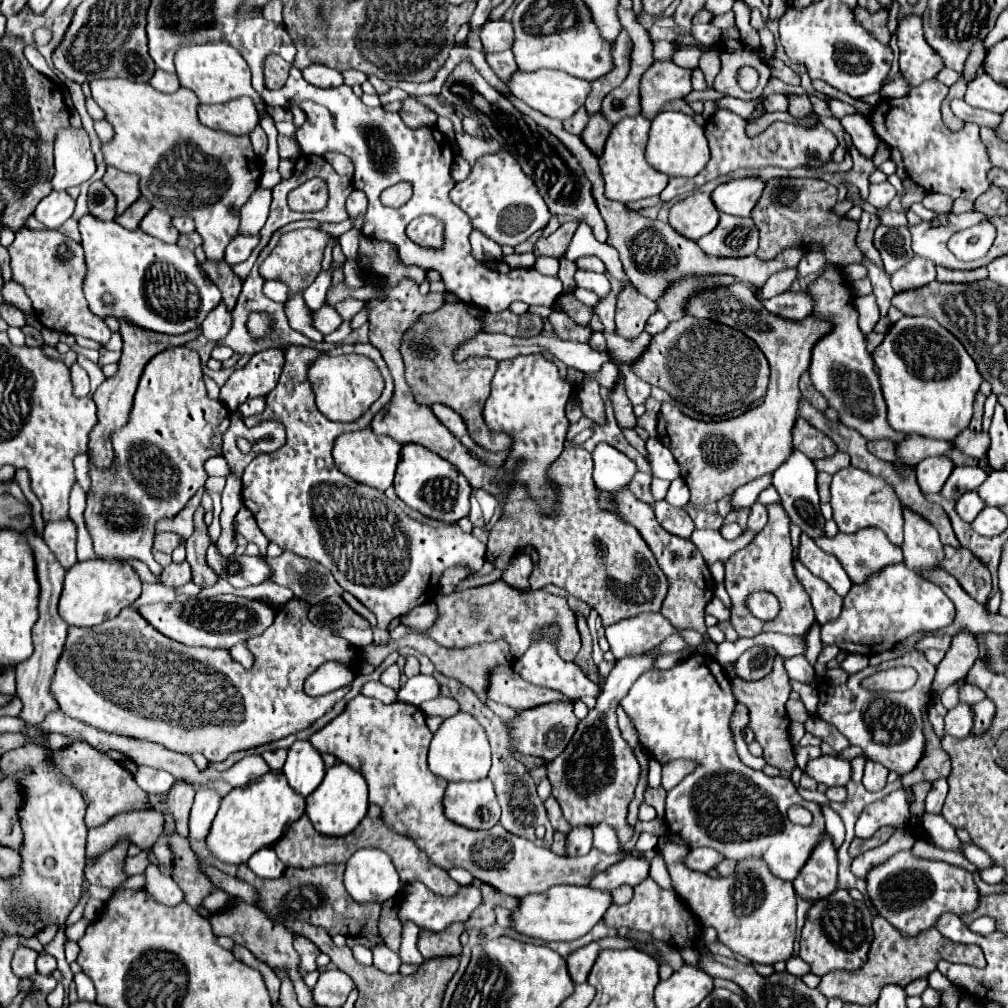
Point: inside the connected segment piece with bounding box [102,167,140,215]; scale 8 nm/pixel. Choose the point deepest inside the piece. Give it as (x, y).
(124, 185)

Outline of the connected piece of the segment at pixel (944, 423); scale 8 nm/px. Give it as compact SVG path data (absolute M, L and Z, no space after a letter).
M902 317L890 327L880 347L874 351L874 363L880 373L882 393L888 405L888 423L900 433L920 433L932 439L954 439L964 431L972 419L972 403L982 377L976 369L976 363L966 353L964 345L944 329L936 319L930 317Z

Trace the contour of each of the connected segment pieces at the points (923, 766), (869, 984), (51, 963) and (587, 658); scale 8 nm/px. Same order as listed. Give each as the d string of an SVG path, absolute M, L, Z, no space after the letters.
M926 719L926 753L922 757L922 761L916 765L916 769L912 769L910 773L902 775L900 781L904 787L912 787L920 781L936 781L940 777L948 777L950 773L950 757L944 753L940 739L934 735L932 725Z
M876 915L872 919L874 939L868 951L868 961L862 969L854 973L846 971L834 971L822 977L818 989L824 993L826 999L840 999L842 1003L856 1003L856 1005L872 1005L878 1001L880 989L884 985L900 985L906 987L908 983L916 979L926 979L938 965L938 961L946 959L952 963L972 965L972 967L984 967L984 955L978 945L964 945L964 943L952 943L946 937L942 937L936 929L928 929L916 937L902 937L884 917Z
M40 955L38 959L36 959L36 971L38 973L42 973L42 975L48 975L48 973L52 973L54 969L56 969L56 959L54 957L50 957L50 955Z
M576 613L576 617L578 617L578 629L580 629L580 635L582 635L582 649L576 655L574 663L586 673L586 677L590 681L596 683L598 681L598 667L592 661L592 639L590 639L590 631L588 631L588 625L586 625L586 617L582 613Z

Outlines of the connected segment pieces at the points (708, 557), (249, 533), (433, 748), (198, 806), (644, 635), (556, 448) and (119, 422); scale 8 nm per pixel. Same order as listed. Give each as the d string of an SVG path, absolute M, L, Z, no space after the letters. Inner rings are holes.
M694 529L690 541L698 547L704 561L708 565L712 565L716 561L726 561L732 553L750 545L750 541L754 537L756 537L756 531L752 531L752 529L746 529L736 541L726 541L720 535L720 531L714 531L714 529Z
M242 507L242 509L238 511L238 515L236 515L236 531L238 531L244 539L256 543L260 556L266 558L268 539L262 535L262 531L260 531L258 525L256 525L254 515L252 515L246 507Z
M460 711L454 717L444 719L440 729L432 737L428 751L428 767L434 775L444 777L446 781L478 781L488 775L490 771L488 737L472 715Z
M200 787L194 797L194 805L190 811L190 835L188 839L202 839L208 835L210 825L220 807L220 795L212 787Z
M642 613L640 617L624 619L612 627L606 627L606 639L616 659L628 655L640 655L660 645L668 635L680 633L692 647L704 643L704 635L690 629L674 629L662 613Z
M520 355L500 361L492 381L492 393L484 407L484 421L492 431L514 435L506 467L510 469L514 481L528 483L528 491L546 515L552 513L554 505L558 503L558 495L550 487L546 471L564 449L566 431L570 427L564 409L570 395L572 385L566 379L560 379L558 367L554 363L546 361L542 355Z
M120 321L120 337L122 337L122 357L120 357L120 363L118 363L118 371L114 377L106 379L96 391L94 391L94 403L98 407L98 425L92 429L90 433L90 447L92 447L92 453L94 453L94 463L98 467L108 467L112 465L112 445L110 445L110 435L124 427L126 421L128 421L128 413L132 409L132 399L134 399L134 393L136 393L136 385L138 385L138 379L140 379L140 373L144 371L144 365L160 351L164 349L172 349L172 347L180 347L180 345L186 345L188 341L196 339L200 335L200 329L192 331L192 333L184 333L184 335L178 335L178 337L170 337L170 335L162 335L162 333L152 333L152 331L144 331L140 327L134 327L130 323L124 323Z

